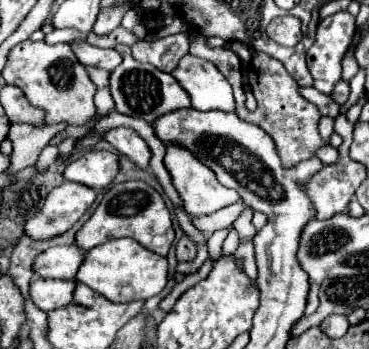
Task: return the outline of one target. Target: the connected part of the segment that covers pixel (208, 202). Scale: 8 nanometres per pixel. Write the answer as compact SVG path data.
M171 144L167 146L165 168L171 174L173 186L179 192L179 196L183 200L183 208L189 216L207 216L207 214L213 214L213 212L229 206L231 202L239 200L235 190L229 190L229 188L221 186L219 180L215 178L215 174L209 168L205 168L189 150L185 150L181 146L171 146Z

